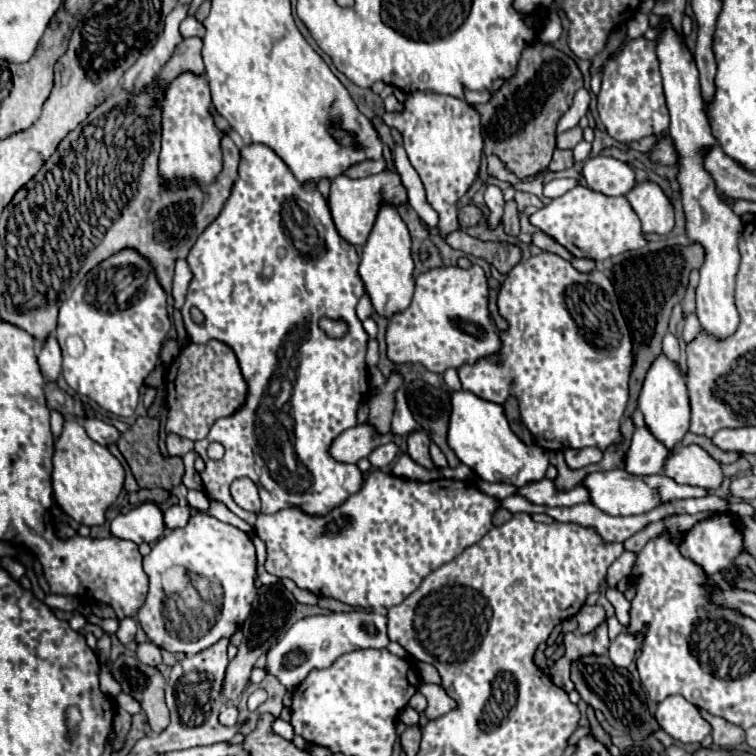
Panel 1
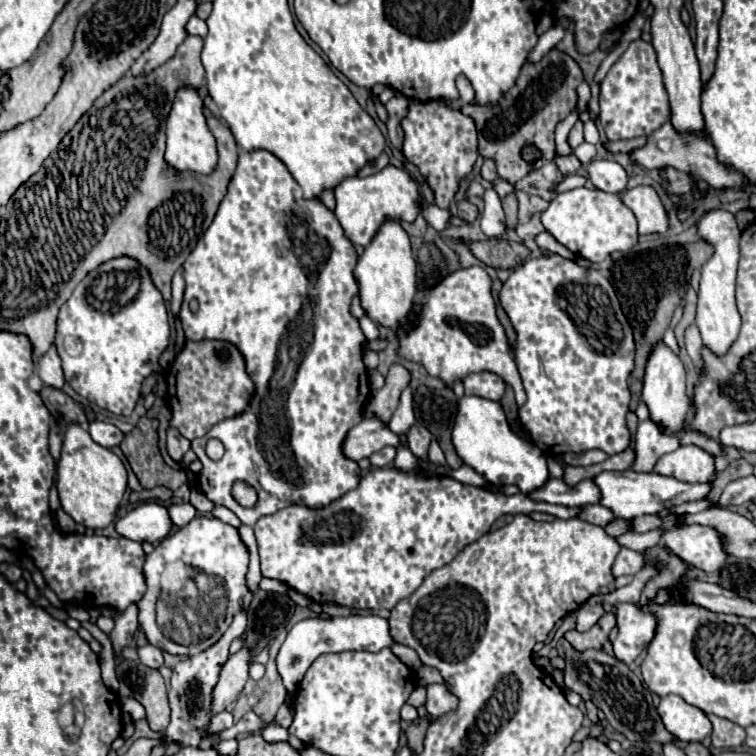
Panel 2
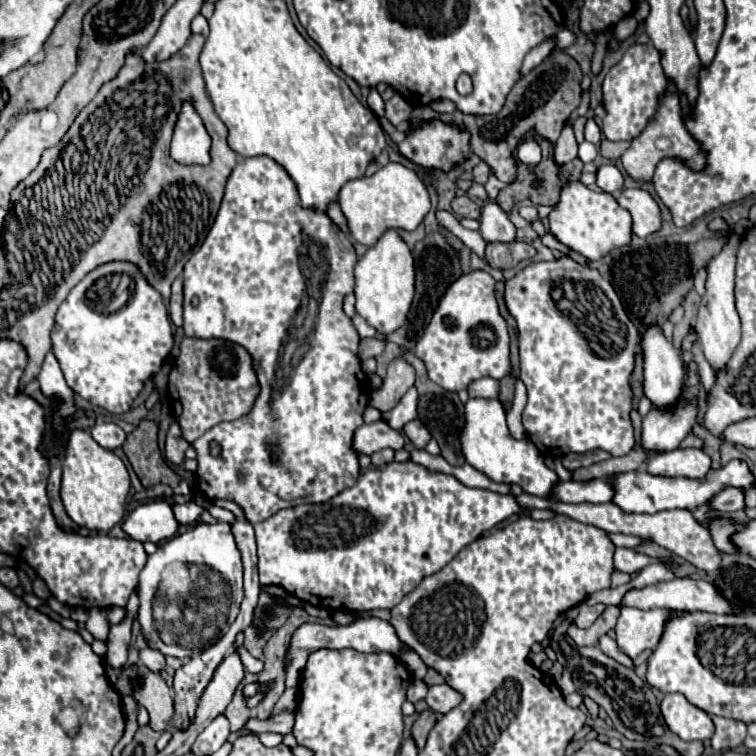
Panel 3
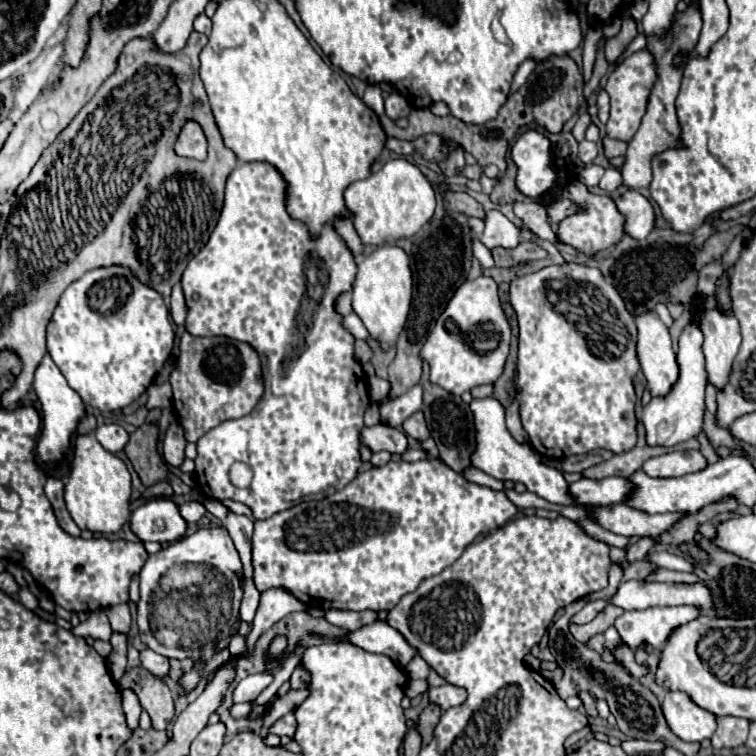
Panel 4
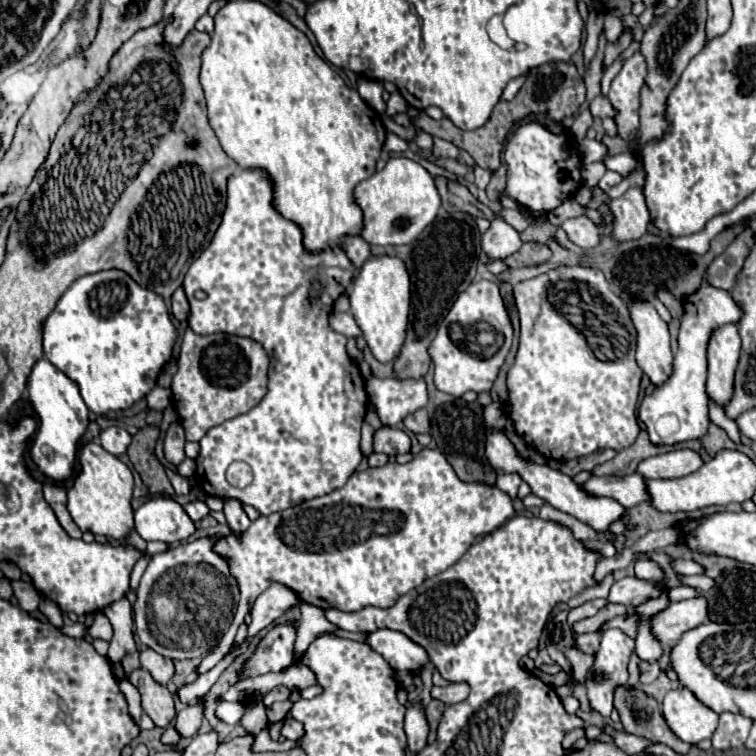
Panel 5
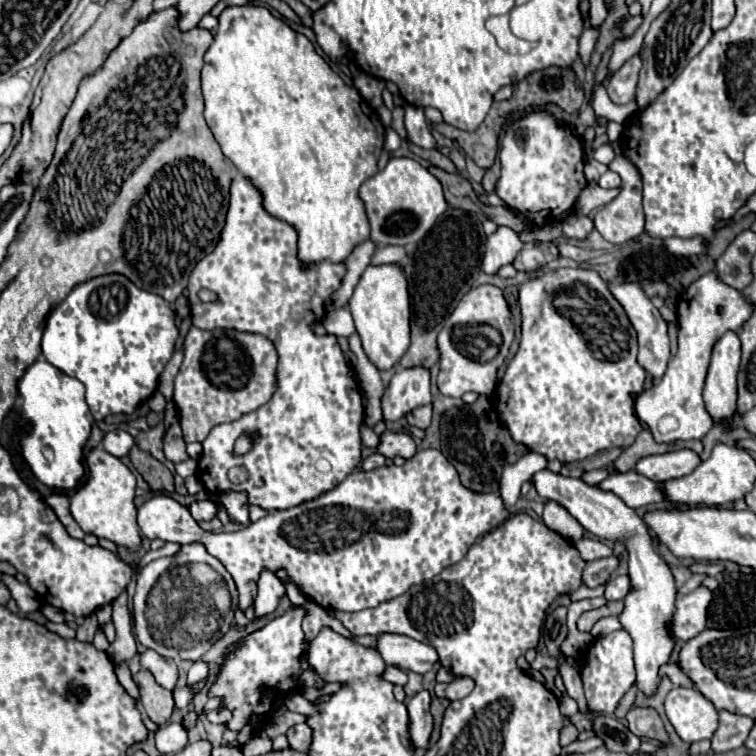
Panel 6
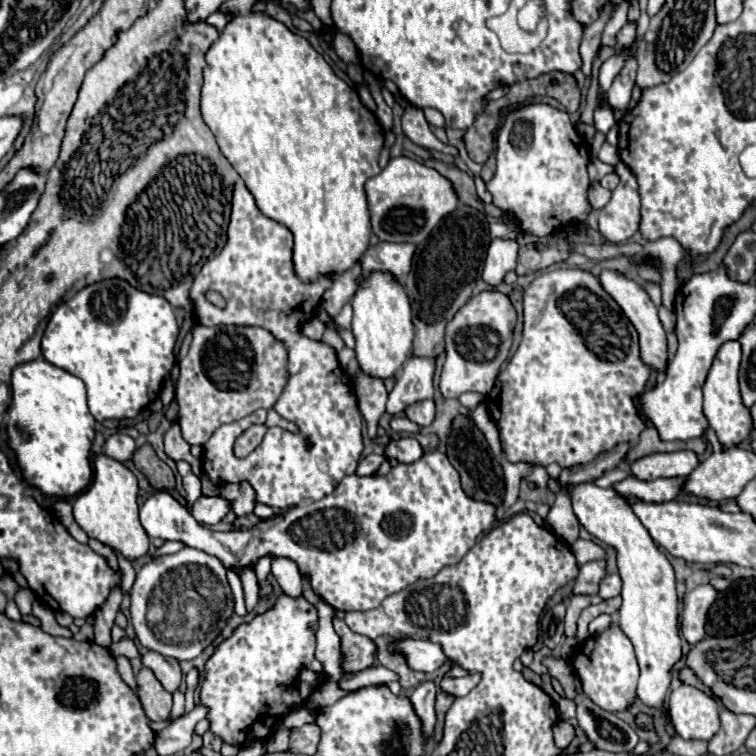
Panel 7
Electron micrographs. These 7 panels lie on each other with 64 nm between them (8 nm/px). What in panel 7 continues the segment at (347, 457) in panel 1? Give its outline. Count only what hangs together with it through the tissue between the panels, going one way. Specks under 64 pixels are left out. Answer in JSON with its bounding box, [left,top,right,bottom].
[384,436,422,462]

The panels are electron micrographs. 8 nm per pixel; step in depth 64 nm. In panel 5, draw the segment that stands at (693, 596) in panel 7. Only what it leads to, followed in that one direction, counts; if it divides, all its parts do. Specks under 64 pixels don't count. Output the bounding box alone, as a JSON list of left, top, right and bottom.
[650,598,706,648]

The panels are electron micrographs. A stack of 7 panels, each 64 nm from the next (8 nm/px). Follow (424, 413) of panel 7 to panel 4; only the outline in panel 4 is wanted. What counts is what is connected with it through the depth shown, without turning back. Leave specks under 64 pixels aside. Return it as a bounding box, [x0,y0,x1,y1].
[402,412,430,442]

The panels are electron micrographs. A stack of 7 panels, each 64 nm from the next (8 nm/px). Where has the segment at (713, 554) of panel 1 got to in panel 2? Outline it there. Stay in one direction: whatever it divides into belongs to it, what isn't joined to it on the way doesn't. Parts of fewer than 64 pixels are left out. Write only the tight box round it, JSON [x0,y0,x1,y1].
[636,516,726,574]

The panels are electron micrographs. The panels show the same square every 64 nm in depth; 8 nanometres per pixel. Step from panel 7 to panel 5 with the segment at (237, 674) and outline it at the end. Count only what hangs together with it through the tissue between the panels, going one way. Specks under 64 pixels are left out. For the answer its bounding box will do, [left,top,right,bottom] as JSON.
[242,624,296,678]

